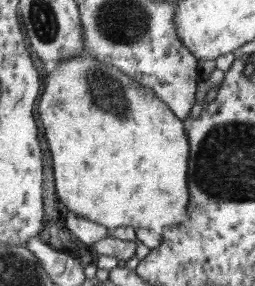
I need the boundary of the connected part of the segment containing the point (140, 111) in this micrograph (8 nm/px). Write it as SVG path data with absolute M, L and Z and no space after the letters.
M86 53L59 62L48 74L39 109L54 159L56 191L68 212L103 225L109 231L117 227L146 227L161 232L164 227L188 221L191 193L188 193L190 182L186 173L190 167L188 147L191 145L188 145L184 123L152 88L144 87L118 68Z

